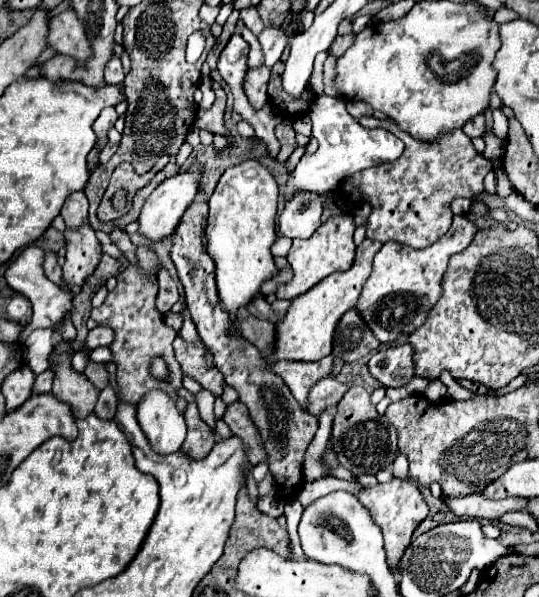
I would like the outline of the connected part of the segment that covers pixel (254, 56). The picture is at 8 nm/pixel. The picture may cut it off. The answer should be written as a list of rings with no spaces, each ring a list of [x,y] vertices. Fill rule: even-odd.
[[[241,26],[242,37],[250,46],[247,65],[248,68],[259,67],[264,64],[264,55],[257,37],[245,26]]]

